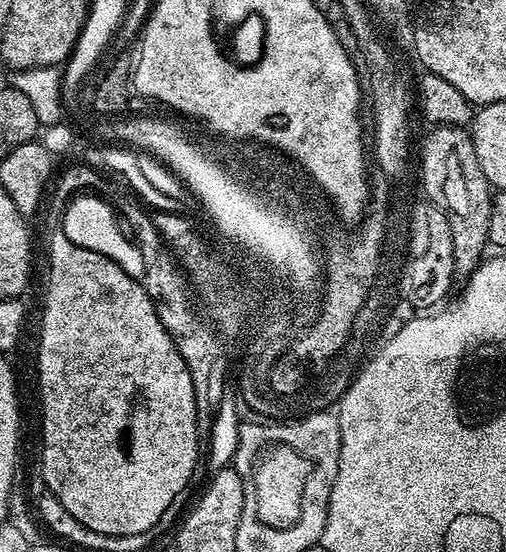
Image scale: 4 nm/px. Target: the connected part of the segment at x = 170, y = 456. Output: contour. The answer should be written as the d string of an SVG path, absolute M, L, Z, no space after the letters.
M60 229L49 239L49 292L45 295L45 312L41 315L41 340L37 343L37 383L41 386L41 479L44 490L52 493L87 529L104 535L134 535L153 531L165 510L177 499L177 494L189 483L197 467L196 393L190 364L173 344L162 323L154 296L140 282L128 276L115 261L103 253L68 247Z

